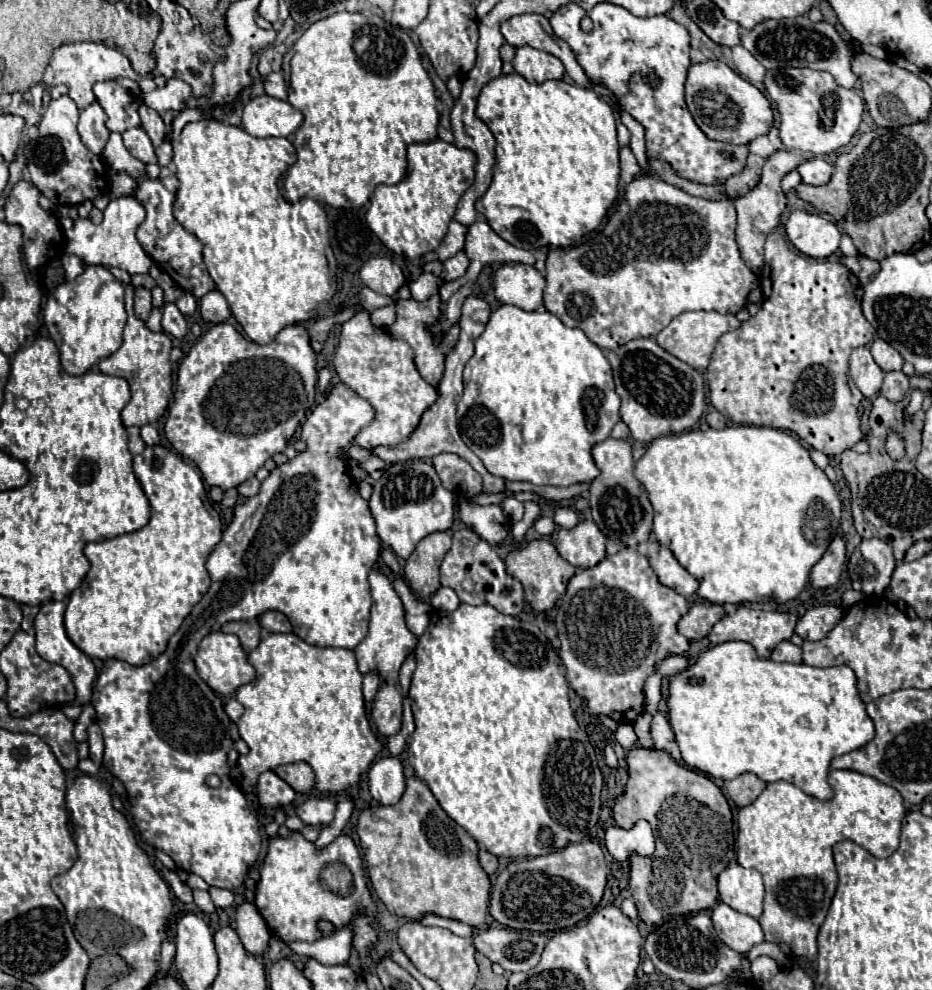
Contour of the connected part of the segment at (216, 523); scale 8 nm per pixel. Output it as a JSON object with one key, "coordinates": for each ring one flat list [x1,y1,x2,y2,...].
{"coordinates":[[154,445,154,447,146,447,140,455,134,457,134,473,150,501,150,507,152,507,152,517,150,517,150,523,134,533,128,533,128,535,118,535,114,539,108,539,108,541,100,541,100,543,88,543,84,547,84,555,86,559,90,561,90,571,88,575,84,577,82,585,78,589,72,591,70,595,70,601,66,605,66,613,64,613,64,627,66,627,66,633,70,637,70,641,82,649,88,657,92,659,120,659,120,661,126,661,130,665,146,665,150,663,154,657,158,657,160,653,164,653,166,645,168,645,168,639,178,631,178,627,182,625,182,621,190,615,192,607,202,599,202,595,208,591,210,587,210,575,206,571,206,559,208,555,212,553,212,549,218,545,220,537,222,537,222,521,220,521,220,515,216,513,216,509,212,507,212,503,208,501,206,497,206,489,204,489,204,483,202,483,202,477,200,473,182,461,182,457,162,445]]}

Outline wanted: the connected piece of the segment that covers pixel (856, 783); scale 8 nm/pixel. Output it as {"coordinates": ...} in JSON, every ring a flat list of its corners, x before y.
{"coordinates":[[832,771,832,789,834,799,830,801,810,801,810,795,800,791,796,785,788,781,768,783,768,787,760,793,760,797,738,811,738,863,742,867,754,867,764,877,766,897,764,911,758,917,758,923,764,931,764,941,774,943,780,951,792,959,804,957,806,961,814,961,818,947,816,937,818,929,826,919,830,901,836,891,838,875,832,863,832,847,838,841,850,839,864,849,868,849,874,857,890,857,898,849,900,823,904,817,904,799,902,795,888,785,882,785,878,779,856,773,856,771]]}

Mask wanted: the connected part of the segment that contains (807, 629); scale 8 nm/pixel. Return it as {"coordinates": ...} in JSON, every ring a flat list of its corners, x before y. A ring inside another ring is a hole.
{"coordinates":[[834,605,812,607,796,623,796,633,806,641,820,641,826,633,830,633,830,629,834,629,834,625,838,625,842,615,844,611]]}

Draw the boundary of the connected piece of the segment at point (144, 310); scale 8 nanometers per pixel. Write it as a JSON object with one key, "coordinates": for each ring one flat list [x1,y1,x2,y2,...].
{"coordinates":[[136,287,134,289,134,311,136,311,136,317,146,321,150,311,152,311,152,303,150,303,150,289,146,287]]}

